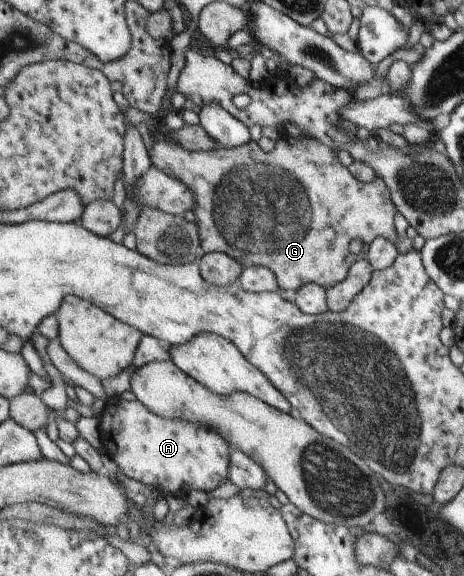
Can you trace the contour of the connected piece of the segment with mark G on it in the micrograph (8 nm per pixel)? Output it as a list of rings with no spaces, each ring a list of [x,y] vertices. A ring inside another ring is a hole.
[[[162,119],[155,120],[158,123],[158,130],[153,135],[153,146],[150,148],[150,158],[153,165],[166,170],[168,174],[176,176],[184,180],[192,190],[194,190],[194,196],[198,200],[198,208],[196,208],[195,215],[198,218],[197,224],[201,231],[202,246],[206,254],[220,252],[232,256],[238,260],[245,267],[252,266],[264,266],[270,268],[273,272],[276,272],[278,280],[280,280],[280,286],[284,290],[300,291],[304,286],[311,283],[320,284],[327,290],[337,286],[338,283],[346,281],[350,272],[354,269],[354,266],[362,260],[369,259],[370,250],[368,249],[379,238],[384,236],[391,239],[394,243],[397,242],[396,230],[394,230],[394,216],[396,216],[396,208],[392,204],[392,195],[390,194],[390,186],[386,184],[386,180],[379,176],[376,178],[376,182],[364,183],[360,179],[354,176],[350,171],[350,167],[346,168],[338,156],[338,152],[330,146],[316,140],[296,140],[296,138],[290,139],[282,135],[277,141],[275,150],[272,152],[264,152],[262,146],[258,142],[252,142],[239,148],[227,148],[222,147],[218,150],[199,152],[192,152],[188,148],[184,148],[180,142],[174,142],[170,140],[169,130],[164,126]],[[354,240],[362,240],[364,249],[359,254],[352,252],[352,242]]]

